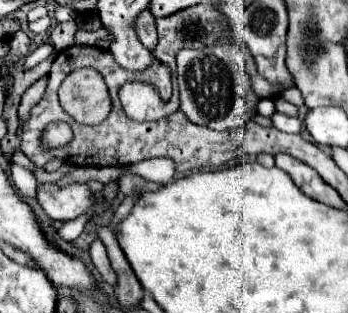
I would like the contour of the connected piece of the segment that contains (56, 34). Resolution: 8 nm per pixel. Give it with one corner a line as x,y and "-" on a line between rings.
71,19
71,21
65,21
65,23
57,23
52,22
51,35
49,35
49,39
51,39
51,43
55,45
55,49
57,51
63,51
65,47
71,47
73,45
73,35
75,35
75,31
77,31
77,25
75,25
75,21

